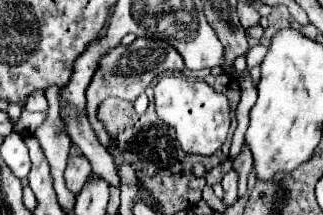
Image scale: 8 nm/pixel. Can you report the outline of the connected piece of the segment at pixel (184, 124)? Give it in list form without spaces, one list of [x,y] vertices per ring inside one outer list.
[[[165,76],[155,86],[155,110],[157,116],[175,130],[177,142],[183,152],[191,154],[215,154],[229,130],[229,102],[223,94],[215,92],[203,80],[189,80],[185,76]]]

